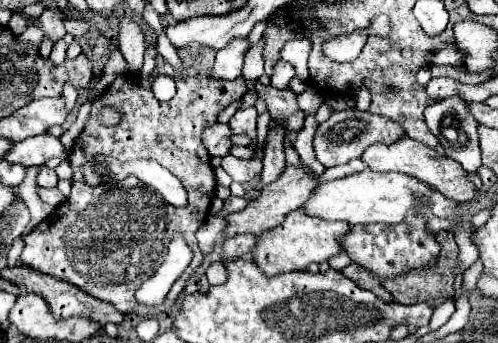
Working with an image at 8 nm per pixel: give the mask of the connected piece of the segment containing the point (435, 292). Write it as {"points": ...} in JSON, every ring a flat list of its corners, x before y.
{"points":[[439,231,437,241,441,245,441,253,439,253,435,267,427,267,425,271,411,271,407,275,391,279,391,281,389,279,381,281,385,285,385,289,395,297,395,301,405,303,405,305,409,305,409,303,431,303,431,307,437,307,455,295,453,285,455,285,455,277,457,277,457,253,459,253,459,249,457,249,453,233,449,233,449,231]]}

